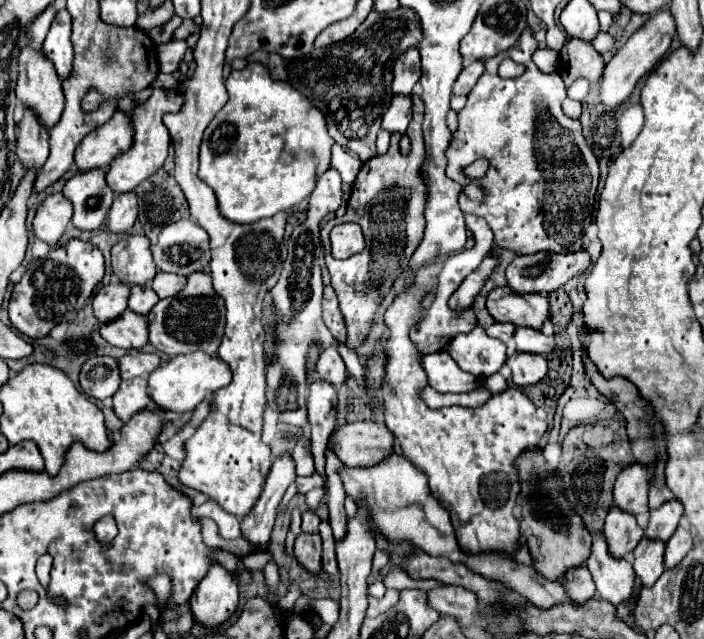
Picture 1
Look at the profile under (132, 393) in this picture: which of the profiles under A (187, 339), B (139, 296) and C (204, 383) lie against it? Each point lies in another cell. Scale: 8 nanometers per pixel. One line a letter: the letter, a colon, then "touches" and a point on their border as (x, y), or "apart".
A: apart
B: apart
C: touches (147, 389)

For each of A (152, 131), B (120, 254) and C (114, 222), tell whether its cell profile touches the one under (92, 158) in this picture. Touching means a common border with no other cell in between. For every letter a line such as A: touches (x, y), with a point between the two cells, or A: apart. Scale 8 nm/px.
A: touches (132, 140)
B: apart
C: apart

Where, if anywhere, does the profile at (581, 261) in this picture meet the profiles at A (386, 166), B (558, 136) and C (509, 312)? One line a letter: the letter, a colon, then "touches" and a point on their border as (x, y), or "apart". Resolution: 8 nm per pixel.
A: apart
B: touches (548, 252)
C: touches (525, 293)

